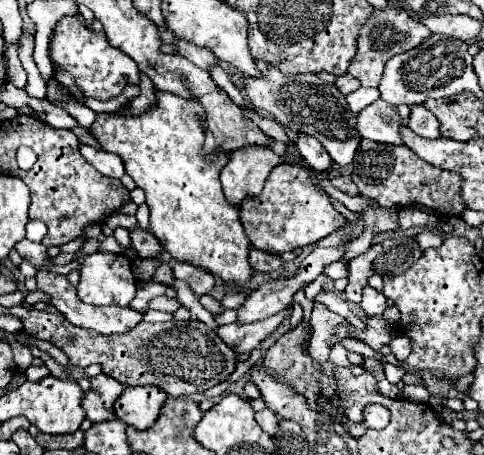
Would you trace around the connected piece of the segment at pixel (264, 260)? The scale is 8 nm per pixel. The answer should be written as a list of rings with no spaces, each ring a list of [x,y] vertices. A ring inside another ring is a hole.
[[[256,248],[250,250],[248,260],[250,260],[250,266],[256,272],[274,272],[274,270],[278,270],[282,266],[280,256],[268,254],[268,252],[262,252],[262,250],[256,250]]]

